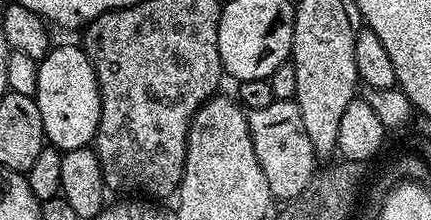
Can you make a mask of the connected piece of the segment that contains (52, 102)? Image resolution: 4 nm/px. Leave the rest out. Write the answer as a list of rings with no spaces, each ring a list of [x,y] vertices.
[[[70,43],[64,44],[63,47],[51,46],[45,57],[38,60],[33,97],[40,109],[40,121],[44,123],[44,133],[49,146],[65,153],[93,144],[102,112],[102,98],[98,92],[98,78],[94,66],[81,46],[74,44],[73,47]]]

